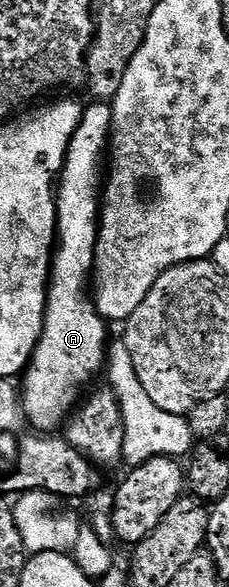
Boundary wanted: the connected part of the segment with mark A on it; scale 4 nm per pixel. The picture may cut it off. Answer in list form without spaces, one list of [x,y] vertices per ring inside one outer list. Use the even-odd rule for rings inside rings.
[[[91,103],[83,110],[83,118],[77,131],[71,136],[67,148],[67,159],[57,185],[57,208],[59,228],[57,248],[51,263],[51,280],[47,286],[47,310],[43,320],[43,334],[37,343],[31,364],[22,374],[21,400],[28,422],[39,431],[55,431],[68,420],[69,414],[80,404],[83,388],[94,379],[95,373],[104,372],[108,360],[108,322],[95,308],[89,286],[93,281],[95,267],[95,241],[99,238],[101,220],[101,186],[105,181],[105,154],[109,149],[111,135],[111,106],[107,103]]]

